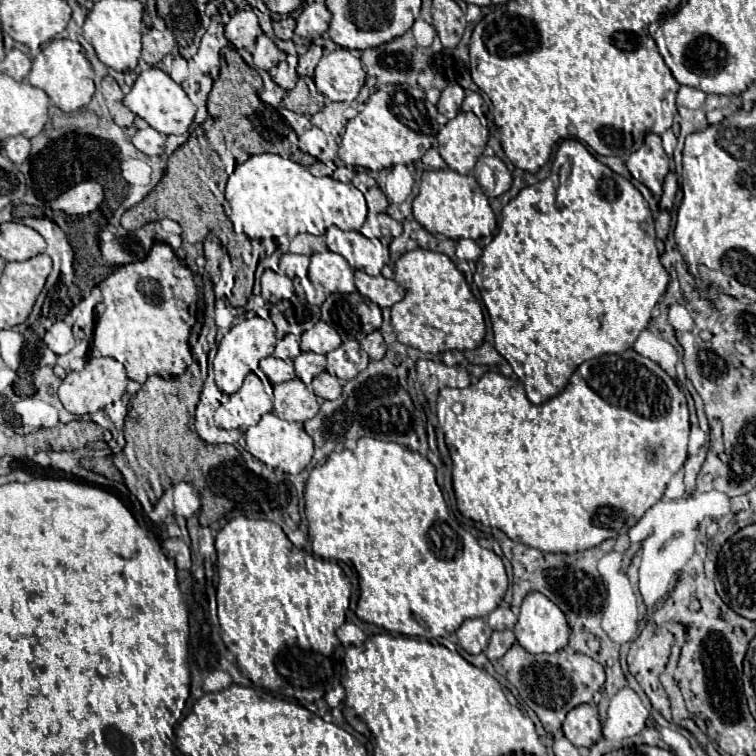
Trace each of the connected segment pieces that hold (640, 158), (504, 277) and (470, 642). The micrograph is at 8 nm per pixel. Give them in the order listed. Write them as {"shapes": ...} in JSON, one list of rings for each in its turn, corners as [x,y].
{"shapes":[[[[648,134],[640,150],[636,150],[626,160],[626,168],[630,174],[642,182],[656,198],[662,196],[662,184],[670,170],[670,158],[662,148],[662,140],[658,134]]],[[[568,138],[564,140],[554,156],[552,162],[552,174],[534,184],[528,186],[524,190],[520,190],[520,194],[516,198],[512,198],[504,208],[502,208],[502,224],[498,234],[493,237],[492,242],[484,248],[480,260],[476,262],[476,272],[474,272],[474,282],[478,284],[478,290],[482,294],[482,302],[490,314],[492,320],[492,330],[494,330],[494,338],[496,338],[496,350],[502,356],[510,356],[516,362],[520,362],[522,370],[524,370],[524,388],[526,388],[526,396],[532,404],[542,404],[554,396],[558,396],[564,386],[568,384],[568,378],[572,376],[572,372],[586,360],[598,358],[602,354],[620,354],[628,348],[634,346],[638,334],[648,326],[650,322],[650,312],[652,308],[658,304],[660,296],[666,292],[668,282],[670,282],[670,274],[666,272],[666,268],[660,262],[660,254],[656,248],[656,232],[654,232],[654,218],[652,212],[648,208],[648,202],[642,198],[642,194],[620,174],[612,172],[608,166],[600,164],[582,142]]],[[[476,618],[476,620],[466,620],[458,632],[458,642],[460,646],[468,652],[468,654],[480,654],[486,650],[488,642],[490,642],[490,636],[492,636],[492,630],[490,626],[486,624],[486,620],[482,618]]]]}

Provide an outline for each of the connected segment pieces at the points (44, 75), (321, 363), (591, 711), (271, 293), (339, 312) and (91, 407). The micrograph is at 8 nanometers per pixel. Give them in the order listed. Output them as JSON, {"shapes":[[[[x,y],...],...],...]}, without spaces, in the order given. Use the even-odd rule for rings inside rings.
{"shapes":[[[[52,40],[46,44],[40,54],[32,60],[32,70],[28,76],[28,82],[48,94],[48,98],[62,110],[62,112],[76,112],[82,106],[86,106],[94,94],[94,82],[92,82],[94,70],[90,62],[86,60],[86,52],[78,42],[72,40]]],[[[302,352],[294,360],[294,368],[296,368],[296,376],[310,388],[312,378],[326,370],[326,356],[316,352]]],[[[580,704],[566,714],[562,724],[564,736],[574,746],[592,746],[602,738],[598,710],[594,704]]],[[[266,270],[260,283],[260,295],[270,304],[276,304],[280,300],[290,300],[294,296],[293,281],[286,274],[276,274],[274,270]]],[[[352,292],[330,294],[322,304],[322,320],[330,324],[342,340],[360,340],[370,330],[380,328],[383,316],[377,304],[364,300],[358,292]]],[[[90,358],[84,370],[66,374],[58,388],[58,396],[68,412],[72,412],[74,416],[84,416],[94,414],[96,410],[102,410],[106,404],[120,400],[126,394],[126,384],[128,376],[120,362],[116,362],[114,358]]]]}

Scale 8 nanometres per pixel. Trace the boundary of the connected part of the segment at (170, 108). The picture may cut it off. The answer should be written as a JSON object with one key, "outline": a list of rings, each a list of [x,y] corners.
{"outline":[[[150,68],[136,78],[132,90],[124,96],[124,104],[134,114],[144,118],[154,130],[158,130],[166,136],[168,134],[184,134],[190,128],[194,114],[196,114],[196,106],[190,102],[190,98],[182,90],[182,86],[178,86],[166,72],[162,72],[158,68]]]}

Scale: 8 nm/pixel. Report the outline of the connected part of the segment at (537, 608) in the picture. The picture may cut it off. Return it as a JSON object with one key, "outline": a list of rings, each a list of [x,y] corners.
{"outline":[[[530,592],[520,606],[514,634],[524,650],[530,654],[542,654],[566,648],[570,628],[564,612],[554,602],[540,592]]]}

